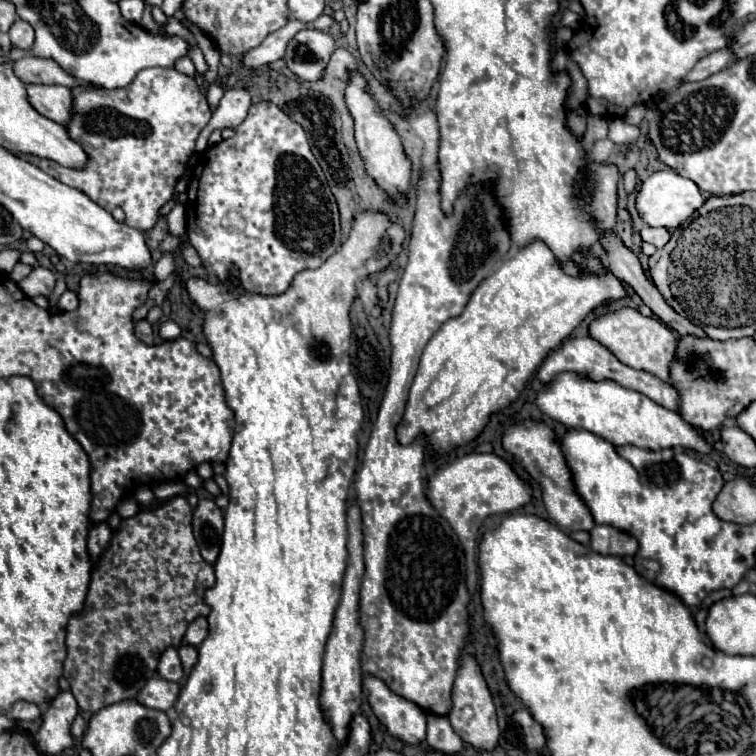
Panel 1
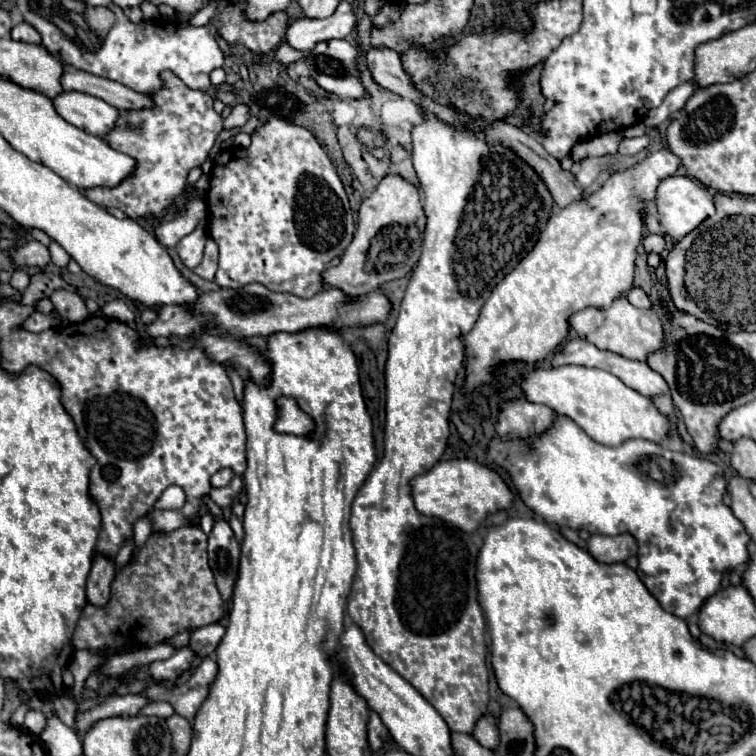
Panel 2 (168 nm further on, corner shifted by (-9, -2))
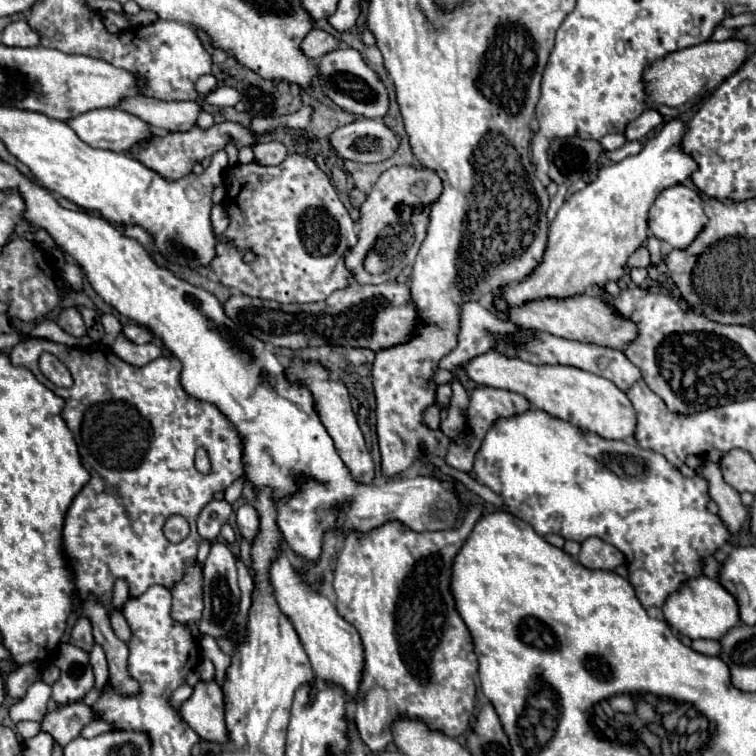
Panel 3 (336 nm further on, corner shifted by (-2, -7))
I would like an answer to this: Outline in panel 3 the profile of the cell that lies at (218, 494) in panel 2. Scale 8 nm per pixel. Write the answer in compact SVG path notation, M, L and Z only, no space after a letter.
M212 499L200 511L200 517L198 517L198 533L200 533L200 537L208 539L208 541L216 541L216 537L220 533L220 527L228 521L230 513L232 513L232 505L228 501Z

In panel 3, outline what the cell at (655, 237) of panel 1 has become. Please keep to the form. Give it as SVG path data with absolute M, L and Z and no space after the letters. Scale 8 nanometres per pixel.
M638 247L628 259L628 267L648 267L648 265L650 265L650 253L646 247Z

